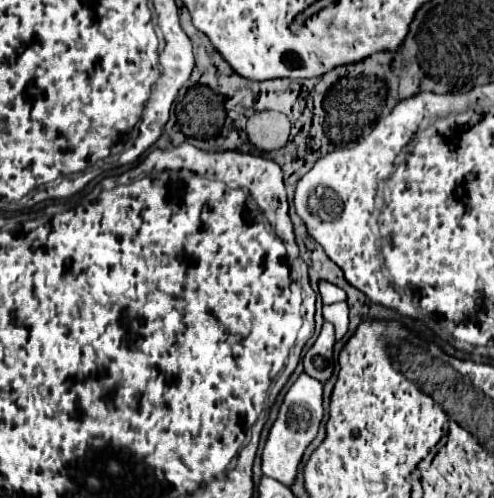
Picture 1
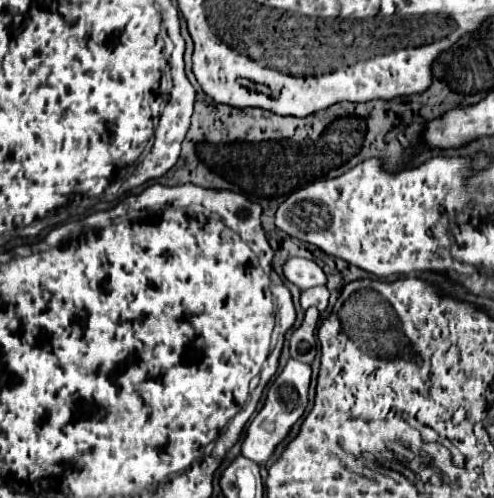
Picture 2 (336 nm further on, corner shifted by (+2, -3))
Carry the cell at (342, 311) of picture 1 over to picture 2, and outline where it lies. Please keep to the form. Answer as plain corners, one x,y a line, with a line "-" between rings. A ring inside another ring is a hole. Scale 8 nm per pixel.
312,287
308,291
302,291
300,305
302,305
304,311
308,307
316,307
316,309
320,309
320,313
324,313
326,307
328,307
328,299
330,299
328,287

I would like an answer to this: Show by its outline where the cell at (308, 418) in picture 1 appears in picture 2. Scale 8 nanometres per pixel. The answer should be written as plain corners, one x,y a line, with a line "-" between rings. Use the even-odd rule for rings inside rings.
290,359
288,365
284,367
284,371
276,377
276,381
270,385
268,389
268,397
266,403
262,407
262,411
252,419
248,431
246,431
246,439
242,443
242,455
248,457
250,461
262,465
266,463
276,447
288,437
292,425
304,415
306,405
308,405
308,385
310,385
310,375
312,369
300,361

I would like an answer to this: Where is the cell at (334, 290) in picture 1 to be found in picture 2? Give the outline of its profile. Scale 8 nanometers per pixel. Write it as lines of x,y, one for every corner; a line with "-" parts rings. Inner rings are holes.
298,257
288,259
284,265
284,275
290,283
294,283
302,291
318,285
326,285
324,271
314,261
308,259
298,259

